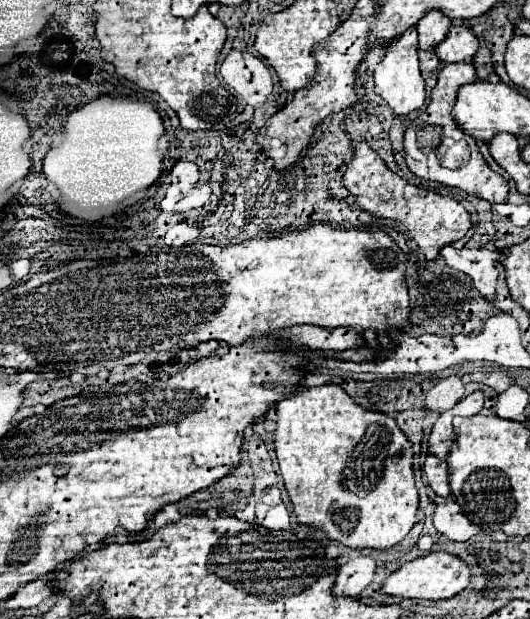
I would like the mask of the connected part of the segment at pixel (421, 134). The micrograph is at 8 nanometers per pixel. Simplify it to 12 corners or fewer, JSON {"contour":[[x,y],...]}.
{"contour":[[472,62],[438,72],[404,136],[412,174],[506,202],[508,182],[450,116]]}

